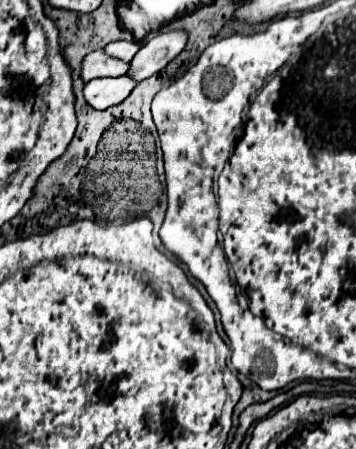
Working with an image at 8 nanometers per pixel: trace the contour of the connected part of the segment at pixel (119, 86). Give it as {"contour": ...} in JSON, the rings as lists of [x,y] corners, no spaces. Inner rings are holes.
{"contour":[[[130,76],[98,78],[98,80],[86,82],[84,98],[96,110],[106,110],[110,106],[116,106],[116,104],[124,102],[136,86],[138,86],[138,82],[132,80]]]}

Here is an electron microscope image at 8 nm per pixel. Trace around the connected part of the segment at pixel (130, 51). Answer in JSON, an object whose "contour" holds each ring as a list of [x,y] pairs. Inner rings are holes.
{"contour":[[[118,40],[118,42],[110,42],[104,50],[106,50],[106,54],[110,54],[114,58],[120,58],[120,60],[130,62],[140,48],[142,48],[142,42],[136,42],[136,40],[132,40],[132,42]]]}

